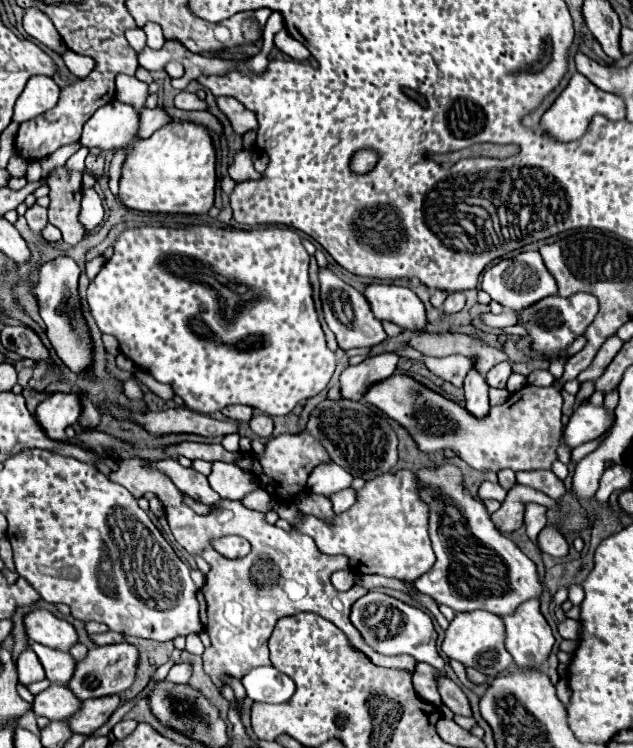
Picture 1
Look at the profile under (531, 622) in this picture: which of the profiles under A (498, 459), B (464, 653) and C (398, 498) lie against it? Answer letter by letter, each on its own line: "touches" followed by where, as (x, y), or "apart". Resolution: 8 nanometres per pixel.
A: apart
B: touches (505, 644)
C: apart

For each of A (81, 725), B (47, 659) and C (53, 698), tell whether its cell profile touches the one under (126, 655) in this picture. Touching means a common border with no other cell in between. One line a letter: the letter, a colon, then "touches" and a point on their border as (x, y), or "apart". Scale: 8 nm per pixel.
A: touches (100, 696)
B: touches (72, 673)
C: touches (74, 693)

